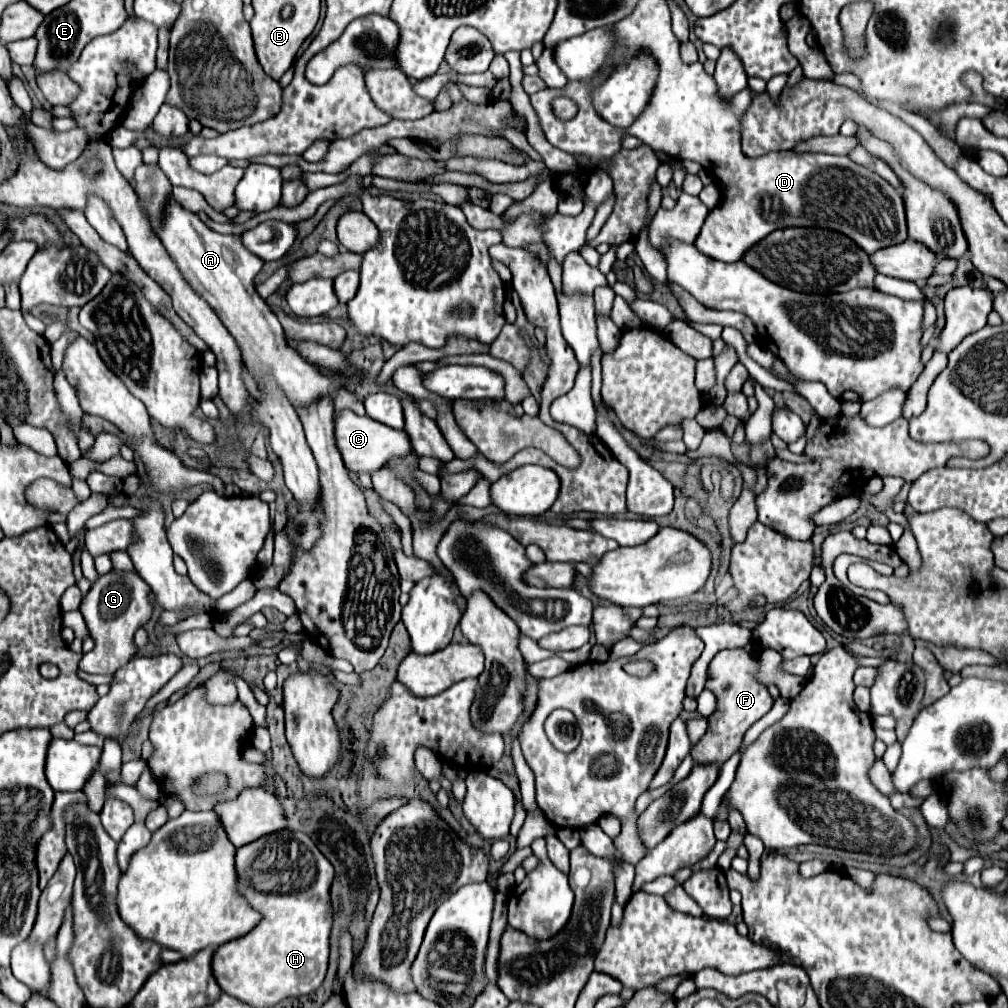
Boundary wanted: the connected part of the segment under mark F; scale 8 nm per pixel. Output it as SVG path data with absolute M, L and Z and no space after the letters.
M743 648L721 650L711 660L707 688L715 694L717 708L707 718L707 722L709 722L707 732L691 750L695 764L719 764L721 766L727 758L731 758L739 750L743 736L751 728L751 724L757 722L761 716L765 716L771 710L775 700L767 692L767 686L763 686L757 680L757 670L759 670L757 658L751 656Z

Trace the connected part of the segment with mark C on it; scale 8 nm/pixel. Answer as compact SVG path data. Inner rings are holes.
M341 410L335 416L335 444L337 444L337 450L343 458L345 468L349 472L357 472L357 474L361 474L361 472L371 474L371 472L379 470L383 464L389 464L393 458L405 456L413 450L405 432L391 430L389 426L375 422L373 418L357 416L351 410Z

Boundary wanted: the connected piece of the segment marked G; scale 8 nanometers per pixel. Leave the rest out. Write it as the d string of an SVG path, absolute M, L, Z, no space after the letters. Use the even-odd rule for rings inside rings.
M111 570L91 584L91 590L85 594L79 610L91 630L91 638L95 640L95 648L83 654L79 670L87 674L113 674L135 656L137 650L133 646L133 634L151 620L153 594L149 584L135 570Z

